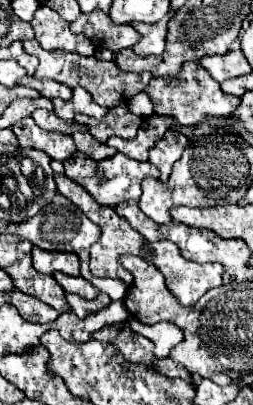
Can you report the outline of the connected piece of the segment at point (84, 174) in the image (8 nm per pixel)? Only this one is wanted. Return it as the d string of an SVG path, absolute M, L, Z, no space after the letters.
M72 154L72 158L64 160L64 174L68 178L72 178L74 182L78 182L80 186L84 186L84 190L88 190L88 194L92 194L92 198L96 202L100 202L102 206L116 206L124 200L138 200L140 198L140 184L144 180L144 176L154 176L158 178L158 168L152 166L150 162L136 162L132 158L126 158L124 154L116 154L110 160L102 160L102 162L94 162L90 158L86 158L86 154Z

